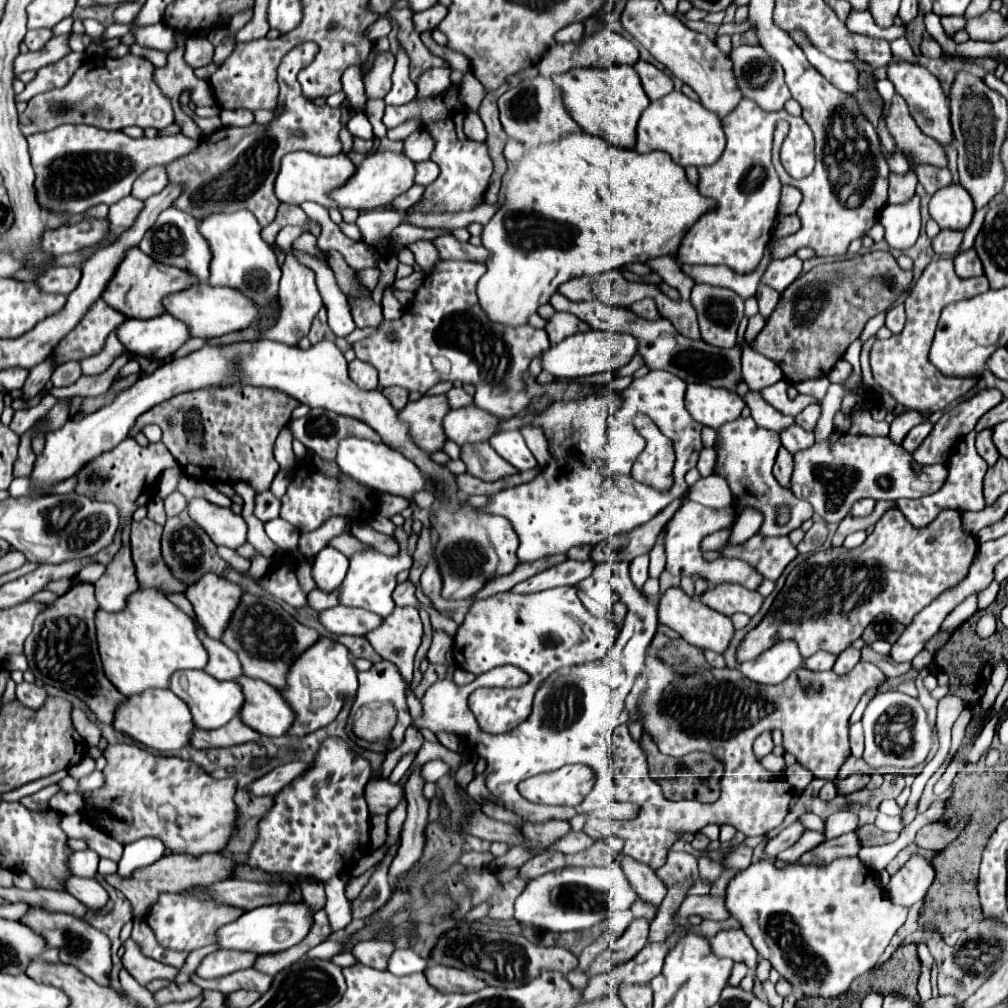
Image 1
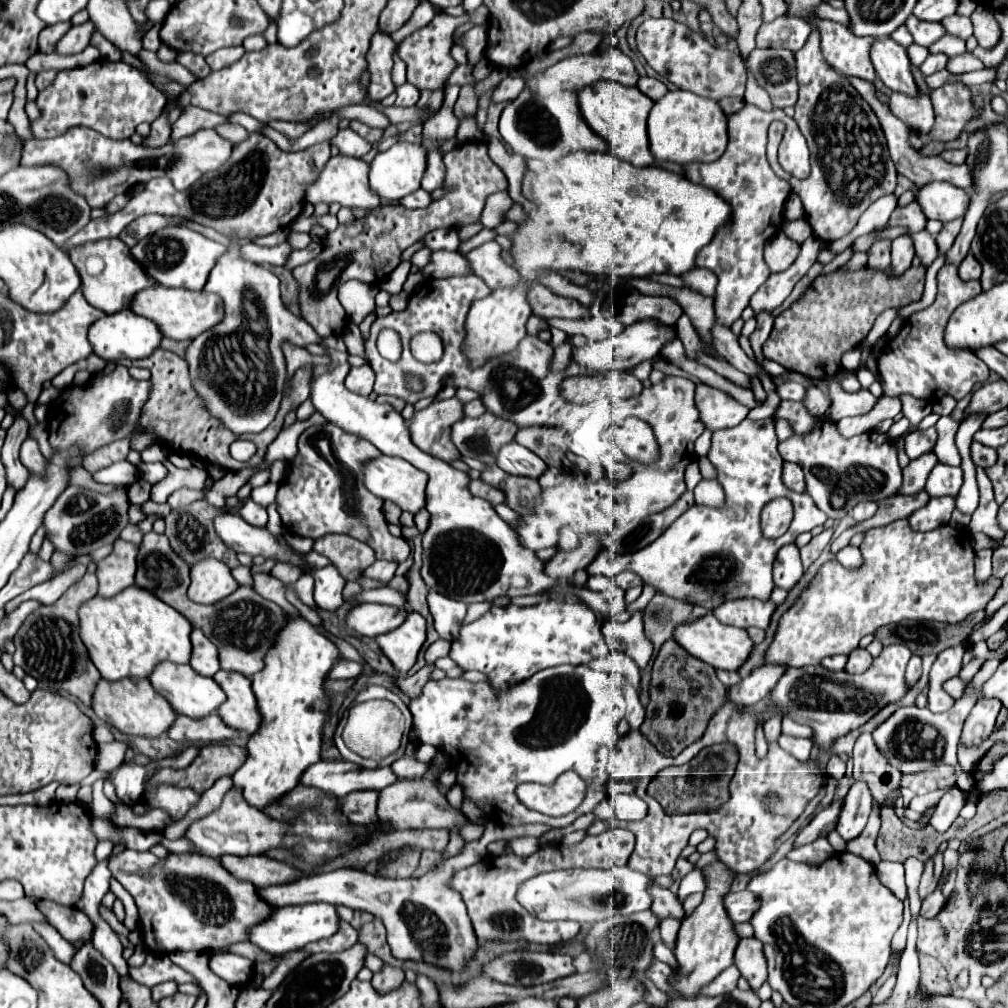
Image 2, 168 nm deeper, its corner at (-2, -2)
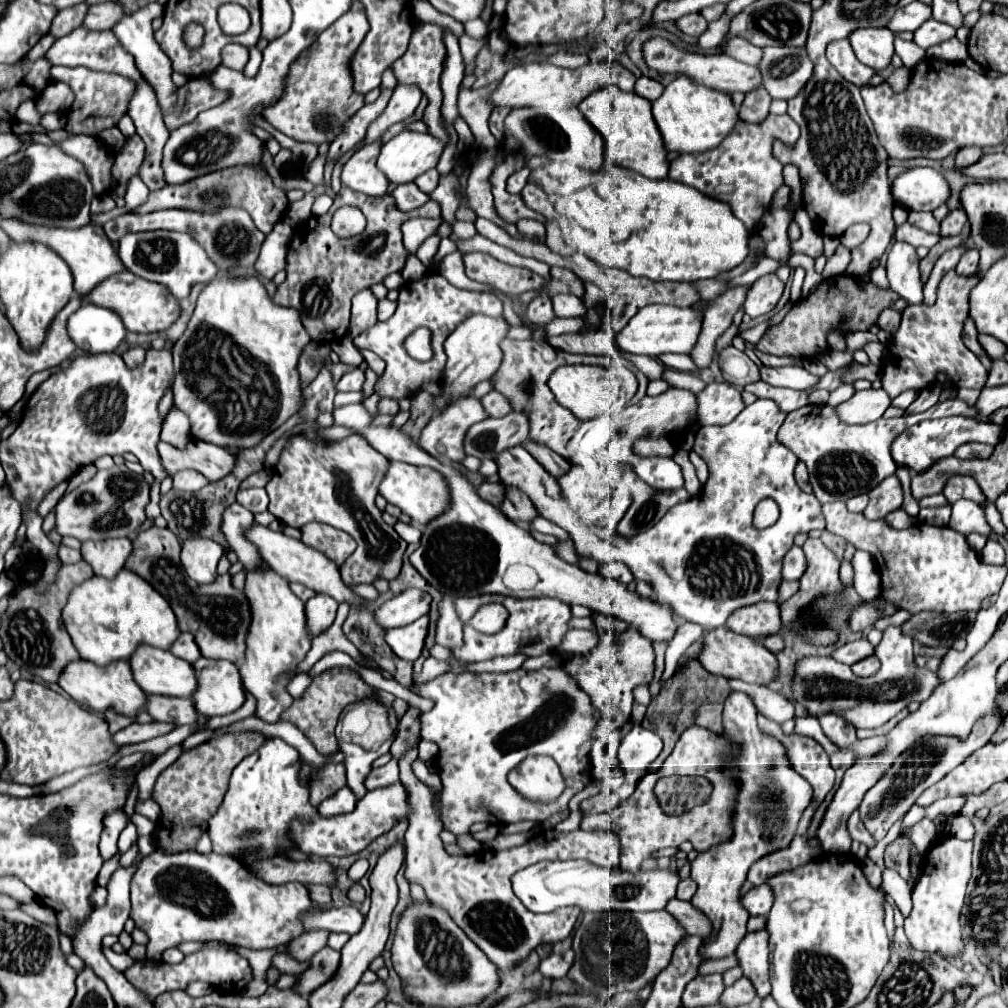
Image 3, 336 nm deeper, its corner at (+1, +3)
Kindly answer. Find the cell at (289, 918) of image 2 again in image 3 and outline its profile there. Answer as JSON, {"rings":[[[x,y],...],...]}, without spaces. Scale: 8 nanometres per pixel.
{"rings":[[[343,906],[343,908],[327,908],[317,910],[311,916],[301,918],[305,930],[331,930],[331,932],[347,932],[357,934],[365,922],[365,916],[355,906]]]}

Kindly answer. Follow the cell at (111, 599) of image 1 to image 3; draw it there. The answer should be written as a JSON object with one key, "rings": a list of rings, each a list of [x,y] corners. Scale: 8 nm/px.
{"rings":[[[109,538],[109,540],[87,540],[81,544],[83,560],[93,568],[97,576],[115,578],[123,568],[127,556],[131,554],[129,538]]]}

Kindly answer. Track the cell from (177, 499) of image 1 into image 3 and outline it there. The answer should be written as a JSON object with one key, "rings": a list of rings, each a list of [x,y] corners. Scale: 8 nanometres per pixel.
{"rings":[[[179,470],[175,476],[173,476],[173,486],[177,490],[201,490],[205,484],[209,484],[209,480],[195,472],[195,470]]]}

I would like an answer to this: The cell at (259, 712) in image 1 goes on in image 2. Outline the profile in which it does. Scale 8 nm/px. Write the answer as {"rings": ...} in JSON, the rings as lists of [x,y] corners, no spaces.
{"rings":[[[220,671],[220,675],[214,679],[228,695],[226,703],[222,703],[222,707],[218,709],[218,715],[222,715],[224,723],[230,723],[230,727],[246,731],[250,735],[256,733],[262,725],[262,713],[252,691],[252,681],[230,671]]]}

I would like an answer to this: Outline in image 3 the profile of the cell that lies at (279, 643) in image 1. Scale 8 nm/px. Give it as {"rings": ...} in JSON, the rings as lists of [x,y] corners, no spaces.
{"rings":[[[151,526],[139,532],[139,536],[131,544],[133,552],[129,554],[125,568],[145,578],[171,604],[177,616],[179,630],[191,632],[195,636],[195,644],[199,646],[201,654],[205,658],[215,658],[215,660],[223,658],[235,664],[243,662],[245,636],[247,636],[247,626],[251,622],[251,612],[245,594],[237,592],[231,586],[231,578],[223,574],[217,576],[213,584],[197,584],[195,580],[191,580],[179,560],[181,544],[169,528]]]}

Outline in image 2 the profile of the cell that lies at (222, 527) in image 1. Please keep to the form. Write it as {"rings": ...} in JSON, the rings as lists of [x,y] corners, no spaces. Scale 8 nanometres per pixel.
{"rings":[[[232,511],[216,515],[214,529],[218,531],[218,537],[222,539],[222,543],[234,549],[236,553],[246,553],[252,557],[264,555],[266,559],[276,557],[280,563],[294,563],[294,565],[300,565],[304,571],[308,571],[304,563],[298,559],[298,555],[282,547],[268,529],[254,527]]]}

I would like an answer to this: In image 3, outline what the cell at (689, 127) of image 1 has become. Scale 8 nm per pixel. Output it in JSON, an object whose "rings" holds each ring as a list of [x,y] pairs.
{"rings":[[[679,76],[653,102],[653,118],[669,152],[705,152],[731,134],[739,114],[729,94],[695,84],[689,76]]]}

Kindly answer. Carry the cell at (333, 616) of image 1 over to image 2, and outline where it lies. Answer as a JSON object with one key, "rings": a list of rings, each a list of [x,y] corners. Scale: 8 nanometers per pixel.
{"rings":[[[360,603],[360,605],[354,605],[346,613],[344,625],[358,635],[374,637],[374,635],[392,631],[394,627],[398,627],[402,623],[402,619],[406,617],[406,613],[408,611],[400,611],[390,605]]]}

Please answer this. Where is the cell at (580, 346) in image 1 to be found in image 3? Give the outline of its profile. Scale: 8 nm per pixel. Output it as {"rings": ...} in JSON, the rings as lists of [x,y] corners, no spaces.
{"rings":[[[701,302],[699,306],[687,306],[677,308],[669,304],[651,304],[647,308],[641,308],[635,318],[617,334],[617,346],[623,352],[629,354],[645,354],[645,356],[659,356],[665,352],[673,354],[691,354],[691,350],[697,344],[697,336],[703,326],[705,310],[709,308],[709,302]]]}

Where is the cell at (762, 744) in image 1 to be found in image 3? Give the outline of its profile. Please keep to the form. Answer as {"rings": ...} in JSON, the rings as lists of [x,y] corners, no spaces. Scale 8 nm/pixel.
{"rings":[[[738,679],[729,680],[729,685],[732,690],[741,690],[745,694],[751,694],[757,710],[763,716],[767,716],[767,718],[771,718],[779,724],[783,724],[785,720],[791,720],[795,716],[793,702],[789,702],[785,696],[781,696],[781,694],[777,694],[777,692],[765,688],[765,686],[745,684],[745,682],[739,682]]]}

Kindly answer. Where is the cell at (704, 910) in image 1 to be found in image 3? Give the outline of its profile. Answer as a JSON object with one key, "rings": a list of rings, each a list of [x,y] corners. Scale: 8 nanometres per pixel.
{"rings":[[[763,884],[763,886],[757,886],[757,888],[751,888],[745,896],[743,896],[743,906],[749,910],[751,916],[757,916],[757,914],[769,914],[771,906],[773,906],[773,890],[769,884]]]}

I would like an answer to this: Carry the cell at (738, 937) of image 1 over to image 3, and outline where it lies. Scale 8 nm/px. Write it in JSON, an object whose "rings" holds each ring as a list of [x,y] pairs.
{"rings":[[[767,930],[747,932],[737,946],[737,958],[743,974],[753,982],[757,996],[767,998],[771,994],[769,984],[769,934]]]}

